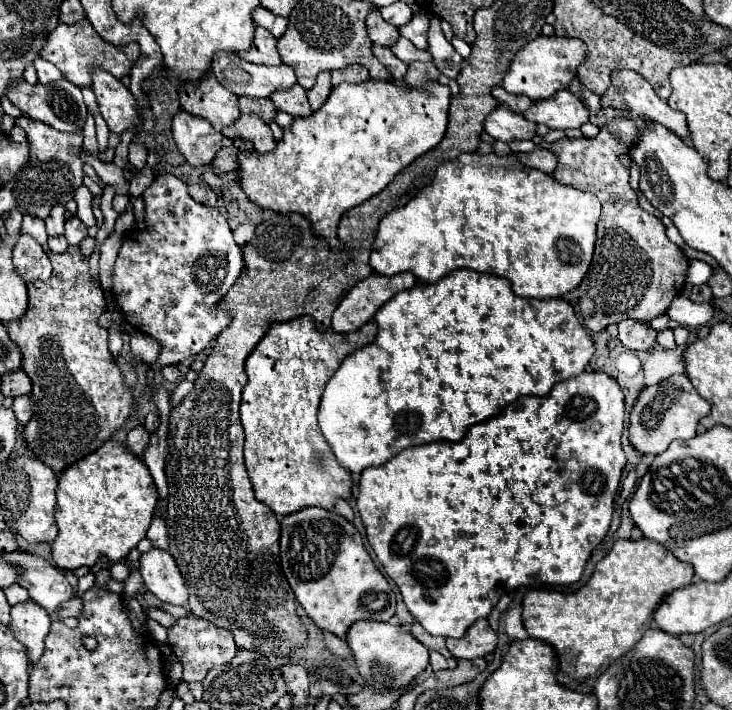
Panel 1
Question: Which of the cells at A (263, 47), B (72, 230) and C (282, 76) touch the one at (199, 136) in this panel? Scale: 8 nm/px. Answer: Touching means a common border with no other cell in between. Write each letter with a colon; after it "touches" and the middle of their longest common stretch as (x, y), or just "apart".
A: apart
B: apart
C: apart

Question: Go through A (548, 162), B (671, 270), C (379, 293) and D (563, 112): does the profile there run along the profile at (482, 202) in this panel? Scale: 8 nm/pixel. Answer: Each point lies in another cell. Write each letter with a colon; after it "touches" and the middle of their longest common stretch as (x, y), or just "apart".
A: touches (535, 169)
B: touches (596, 224)
C: touches (398, 273)
D: apart

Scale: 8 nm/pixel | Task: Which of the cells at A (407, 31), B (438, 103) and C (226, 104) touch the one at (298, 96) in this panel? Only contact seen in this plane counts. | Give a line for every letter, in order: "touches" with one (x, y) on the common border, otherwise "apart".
A: apart
B: touches (304, 117)
C: apart

